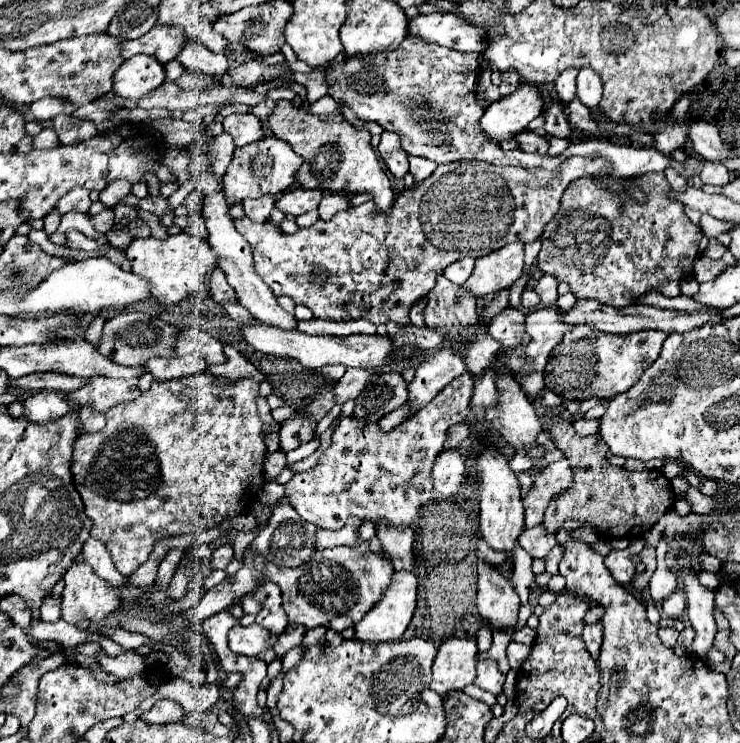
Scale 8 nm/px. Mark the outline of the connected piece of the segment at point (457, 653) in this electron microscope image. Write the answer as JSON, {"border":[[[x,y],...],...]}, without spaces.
{"border":[[[447,639],[441,643],[435,663],[431,689],[445,697],[451,689],[463,689],[473,683],[477,673],[477,641],[475,639]]]}

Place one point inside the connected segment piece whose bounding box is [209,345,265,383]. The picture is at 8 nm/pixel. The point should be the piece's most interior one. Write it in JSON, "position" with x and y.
{"position":[237,366]}

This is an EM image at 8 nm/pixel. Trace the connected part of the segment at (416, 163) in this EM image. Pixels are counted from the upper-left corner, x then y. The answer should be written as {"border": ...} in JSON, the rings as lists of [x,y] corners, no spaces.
{"border":[[[409,157],[409,163],[411,163],[411,175],[415,177],[415,181],[425,181],[437,167],[437,163],[423,157]]]}

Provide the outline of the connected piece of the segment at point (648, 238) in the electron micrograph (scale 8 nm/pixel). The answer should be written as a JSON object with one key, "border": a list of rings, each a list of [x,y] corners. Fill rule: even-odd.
{"border":[[[647,173],[641,179],[643,187],[649,191],[647,205],[635,201],[621,201],[617,195],[597,187],[591,179],[573,181],[561,199],[561,209],[547,223],[541,235],[541,251],[537,255],[537,269],[541,273],[553,275],[557,281],[563,281],[571,287],[573,295],[583,299],[595,299],[611,307],[625,307],[635,303],[649,289],[657,289],[663,281],[659,292],[672,298],[681,295],[678,281],[693,275],[693,261],[697,257],[697,247],[701,241],[701,231],[693,225],[681,203],[665,197],[669,183],[663,173]]]}

